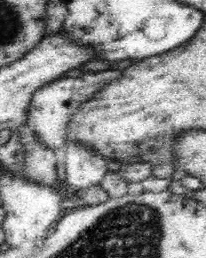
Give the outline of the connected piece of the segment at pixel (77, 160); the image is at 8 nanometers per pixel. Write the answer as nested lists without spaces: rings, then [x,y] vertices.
[[[71,143],[66,149],[66,180],[72,192],[81,193],[92,185],[99,184],[107,173],[108,161],[82,145]]]

